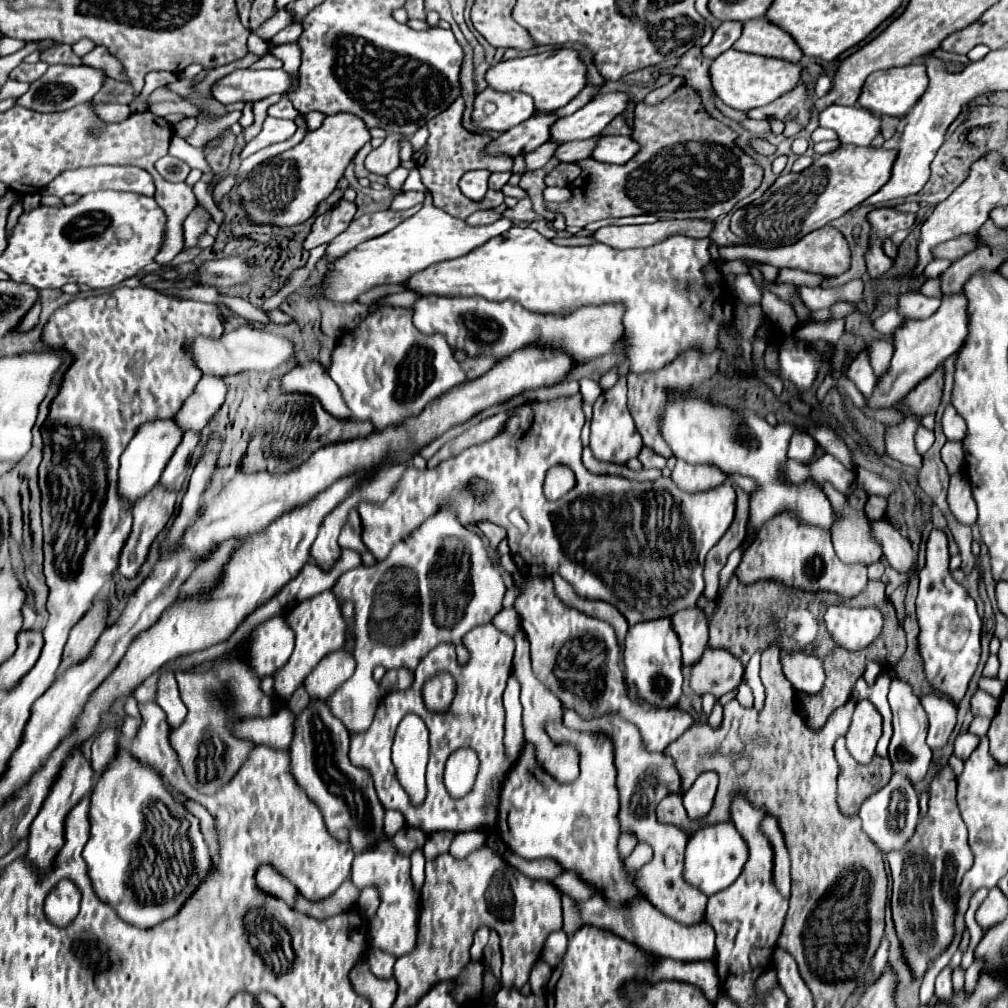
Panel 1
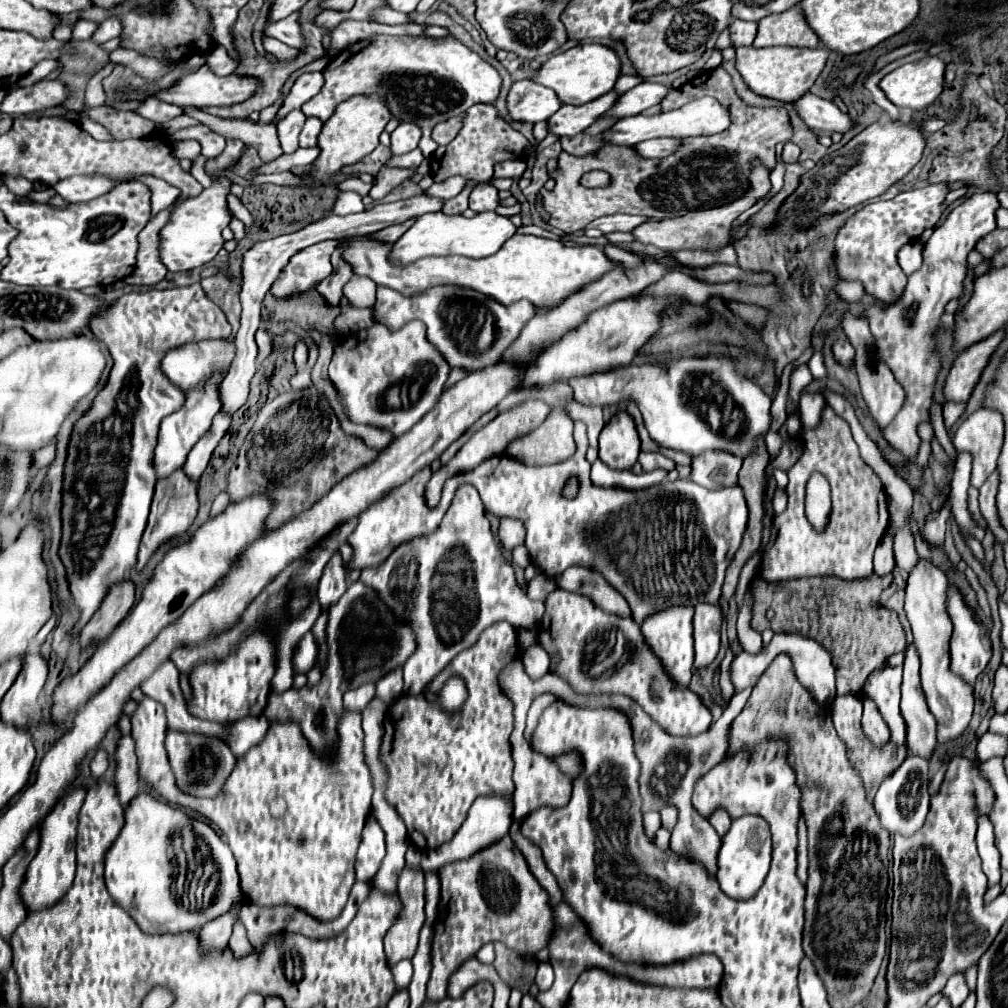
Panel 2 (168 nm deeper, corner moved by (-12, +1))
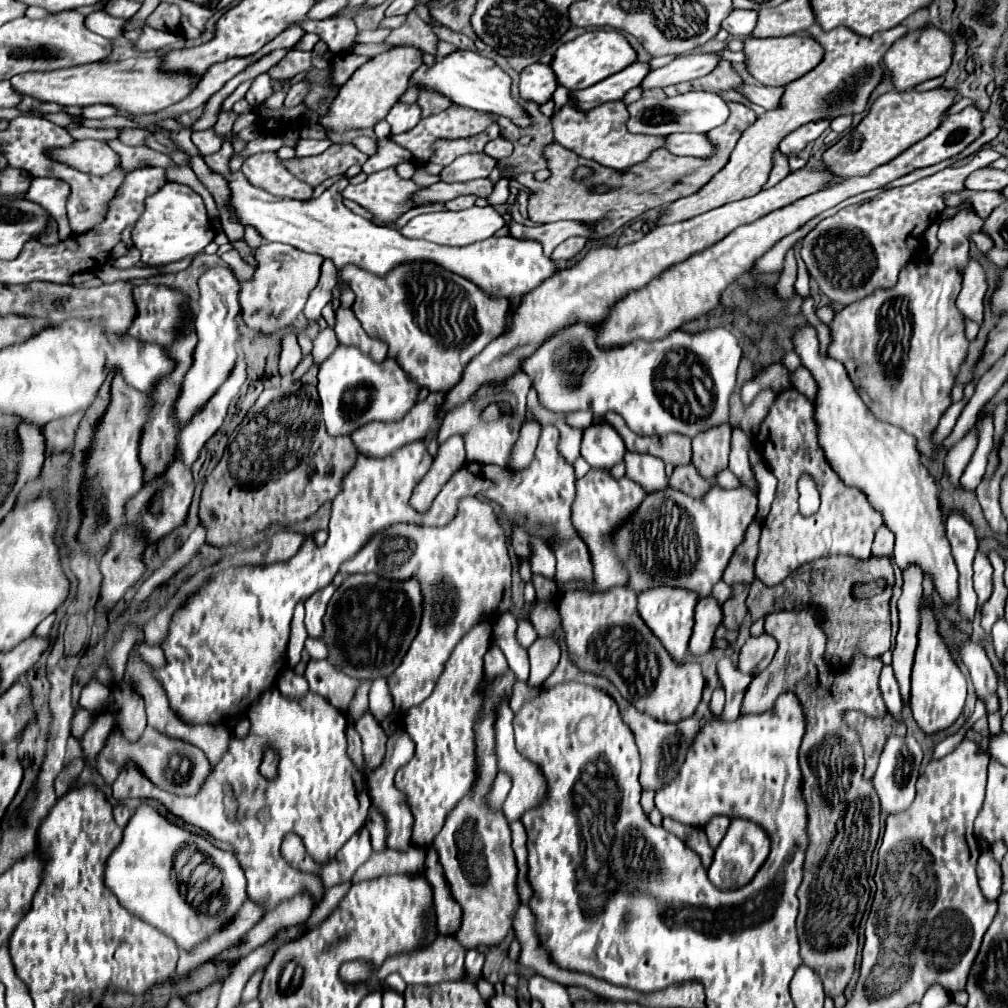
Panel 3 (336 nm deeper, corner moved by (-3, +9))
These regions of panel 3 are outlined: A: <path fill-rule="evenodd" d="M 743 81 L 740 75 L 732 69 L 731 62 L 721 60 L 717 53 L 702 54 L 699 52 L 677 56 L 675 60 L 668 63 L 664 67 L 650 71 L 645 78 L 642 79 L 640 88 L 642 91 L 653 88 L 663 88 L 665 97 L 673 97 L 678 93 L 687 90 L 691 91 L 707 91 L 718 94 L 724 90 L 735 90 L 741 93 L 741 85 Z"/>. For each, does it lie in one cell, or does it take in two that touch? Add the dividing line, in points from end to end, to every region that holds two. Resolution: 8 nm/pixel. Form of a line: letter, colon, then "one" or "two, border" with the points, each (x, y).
A: two, border (721, 60), (708, 73), (693, 80), (671, 84), (663, 88)

